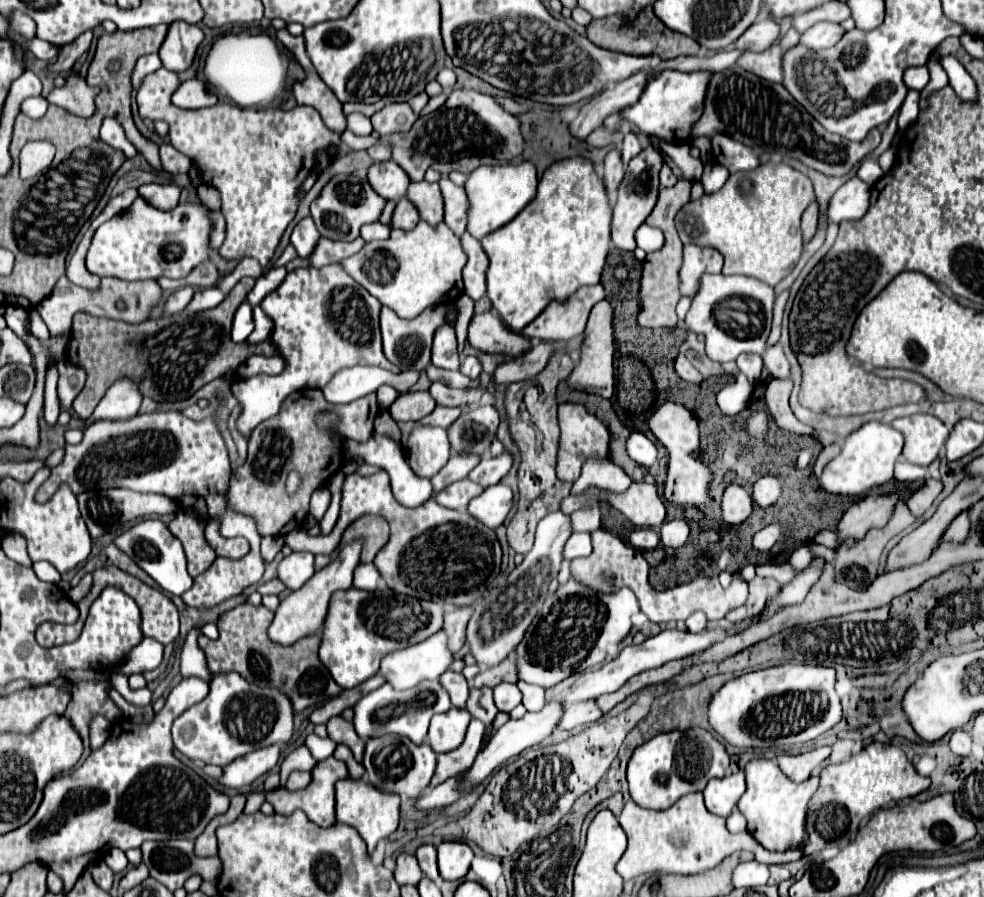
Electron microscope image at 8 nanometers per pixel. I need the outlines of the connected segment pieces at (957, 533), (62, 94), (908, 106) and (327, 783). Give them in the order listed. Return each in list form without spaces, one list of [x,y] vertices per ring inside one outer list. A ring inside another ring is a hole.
[[[968,510],[960,512],[960,516],[956,516],[956,520],[952,520],[952,524],[944,530],[942,538],[938,540],[938,546],[940,544],[946,544],[946,542],[952,542],[952,544],[962,544],[966,538],[968,538]]]
[[[70,72],[66,76],[66,82],[62,88],[54,88],[48,94],[48,102],[56,104],[60,108],[66,108],[68,112],[76,114],[76,116],[88,116],[86,108],[89,108],[89,114],[94,114],[96,108],[94,106],[94,96],[98,94],[96,86],[90,86],[86,82],[84,76],[80,76],[78,72]]]
[[[910,90],[900,108],[900,116],[898,116],[900,128],[908,128],[910,124],[914,124],[914,120],[918,118],[918,110],[920,110],[918,104],[920,104],[920,90]]]
[[[328,756],[326,760],[318,762],[314,768],[312,768],[312,780],[306,788],[302,790],[286,790],[286,788],[274,788],[274,790],[266,790],[266,800],[274,806],[274,810],[278,814],[292,814],[294,810],[304,810],[308,814],[308,818],[312,822],[316,822],[318,826],[332,826],[336,822],[336,810],[334,810],[334,784],[340,780],[340,778],[346,778],[348,776],[348,770],[346,770],[346,764],[336,760],[334,756]]]

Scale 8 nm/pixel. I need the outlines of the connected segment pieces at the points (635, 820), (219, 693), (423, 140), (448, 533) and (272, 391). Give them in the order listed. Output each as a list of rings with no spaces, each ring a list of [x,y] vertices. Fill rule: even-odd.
[[[702,792],[682,796],[676,804],[672,804],[672,808],[666,810],[646,810],[640,808],[634,800],[628,800],[618,820],[628,836],[628,848],[616,866],[618,874],[624,880],[640,874],[698,874],[718,866],[726,856],[740,850],[754,852],[756,860],[764,864],[790,862],[802,856],[800,850],[768,852],[748,832],[728,832],[726,818],[720,818],[706,810]]]
[[[238,672],[214,676],[210,682],[208,696],[196,706],[190,706],[172,724],[172,738],[176,750],[180,750],[192,760],[204,760],[206,764],[218,764],[218,766],[228,766],[232,760],[258,748],[288,742],[292,738],[292,732],[294,732],[294,712],[288,696],[274,688],[260,688],[256,684],[250,684]]]
[[[454,90],[442,108],[432,114],[418,116],[408,132],[392,136],[392,160],[410,176],[422,180],[434,162],[452,162],[462,156],[494,156],[496,160],[518,160],[524,150],[520,122],[506,112],[494,98],[474,90]]]
[[[384,470],[372,476],[350,474],[342,484],[340,516],[328,536],[308,536],[304,528],[284,536],[292,550],[308,550],[312,554],[330,554],[338,548],[344,528],[364,514],[376,514],[390,524],[390,538],[374,556],[374,566],[394,592],[416,596],[420,600],[440,602],[440,598],[454,606],[468,606],[482,598],[490,578],[498,576],[502,550],[494,530],[480,524],[468,512],[448,510],[436,500],[426,500],[418,508],[406,508],[396,502],[390,490],[390,478]]]
[[[336,264],[320,270],[308,266],[288,272],[284,282],[262,300],[260,308],[274,322],[270,338],[284,358],[284,370],[276,376],[256,374],[232,384],[232,394],[242,408],[236,428],[246,438],[260,420],[266,420],[280,410],[280,404],[290,392],[302,388],[324,388],[340,368],[368,364],[398,372],[382,352],[378,324],[380,302]]]

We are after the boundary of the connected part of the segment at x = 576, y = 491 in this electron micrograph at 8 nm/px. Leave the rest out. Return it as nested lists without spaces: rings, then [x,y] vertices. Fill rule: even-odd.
[[[594,456],[590,462],[584,462],[582,474],[572,485],[571,494],[574,494],[574,496],[584,494],[592,484],[598,486],[601,490],[622,492],[632,484],[632,480],[610,458],[604,458],[600,462]]]

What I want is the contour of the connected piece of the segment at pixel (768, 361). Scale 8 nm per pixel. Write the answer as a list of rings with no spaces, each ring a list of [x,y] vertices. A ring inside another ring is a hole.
[[[780,344],[766,348],[762,360],[764,360],[764,368],[768,370],[768,374],[772,378],[788,378],[790,376],[790,364],[788,364]]]

